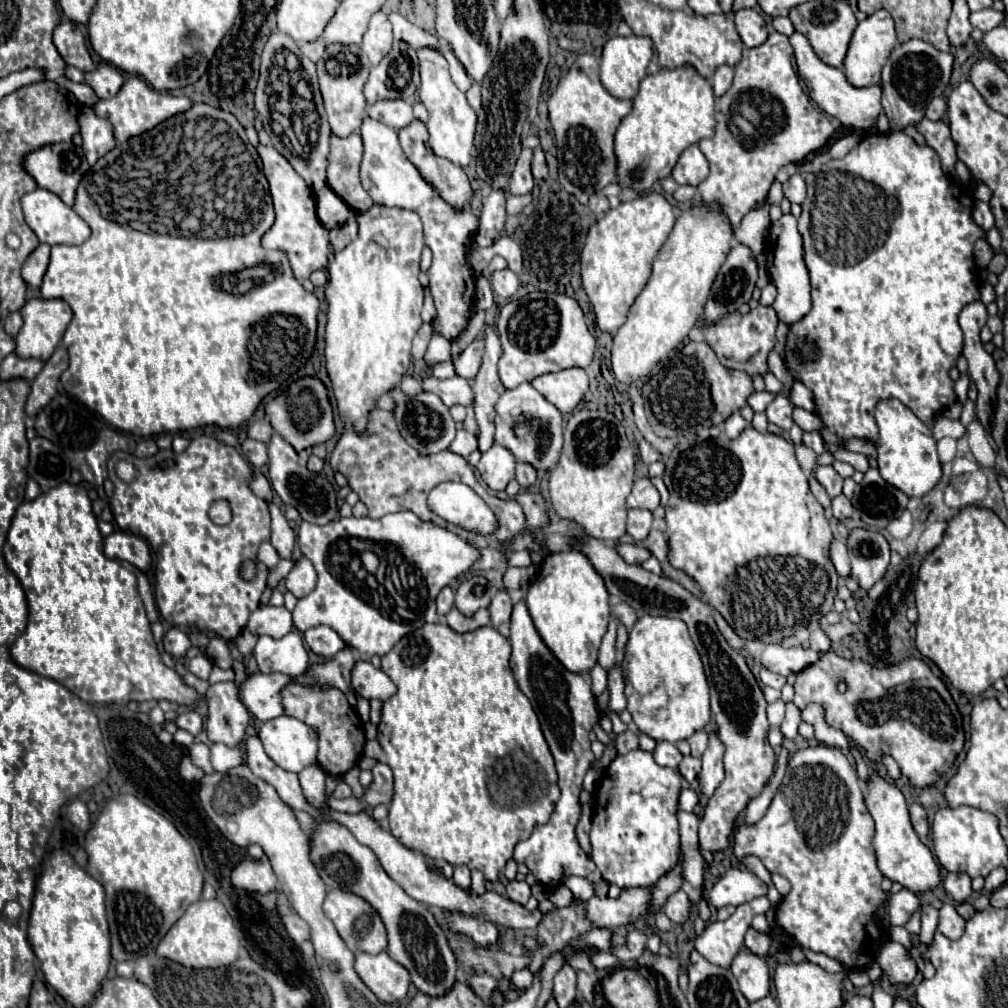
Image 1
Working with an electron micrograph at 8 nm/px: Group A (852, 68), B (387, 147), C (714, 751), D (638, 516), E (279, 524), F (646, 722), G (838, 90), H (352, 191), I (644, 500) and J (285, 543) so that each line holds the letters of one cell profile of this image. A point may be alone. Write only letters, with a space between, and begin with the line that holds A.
A
B
C
D
E J
F
G
H
I

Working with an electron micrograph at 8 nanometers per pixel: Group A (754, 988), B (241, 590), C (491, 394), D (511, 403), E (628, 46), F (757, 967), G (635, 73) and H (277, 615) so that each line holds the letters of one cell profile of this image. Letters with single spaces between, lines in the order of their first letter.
A F
B
C
D
E G
H

